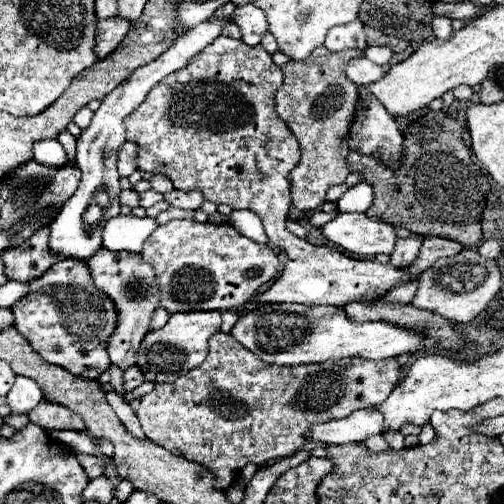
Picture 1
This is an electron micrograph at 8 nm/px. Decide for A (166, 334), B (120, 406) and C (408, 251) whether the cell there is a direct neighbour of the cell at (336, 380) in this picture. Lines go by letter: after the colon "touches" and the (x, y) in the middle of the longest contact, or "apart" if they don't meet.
A: touches (192, 367)
B: touches (141, 426)
C: apart

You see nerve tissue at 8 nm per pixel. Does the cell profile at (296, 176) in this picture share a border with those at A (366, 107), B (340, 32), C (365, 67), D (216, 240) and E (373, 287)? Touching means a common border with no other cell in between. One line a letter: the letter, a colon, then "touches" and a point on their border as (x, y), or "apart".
A: touches (353, 118)
B: touches (343, 50)
C: touches (345, 70)
D: apart
E: touches (291, 133)

